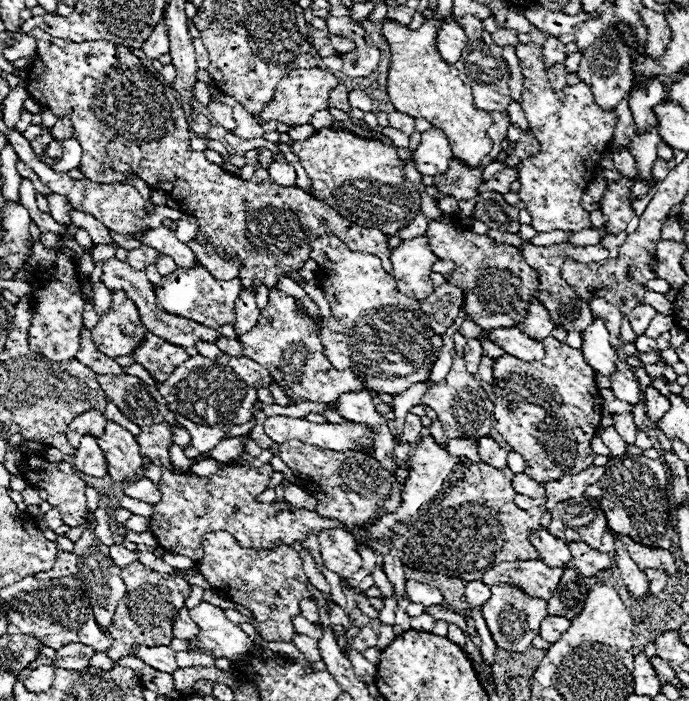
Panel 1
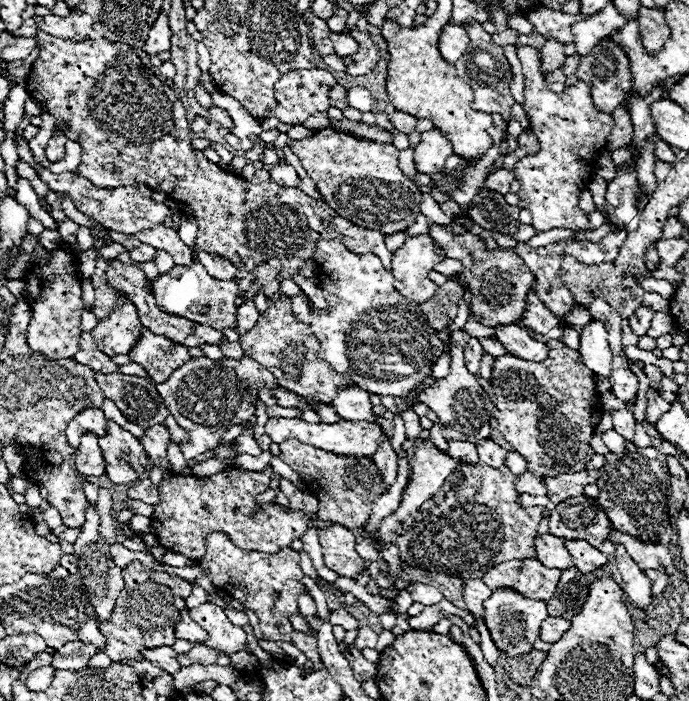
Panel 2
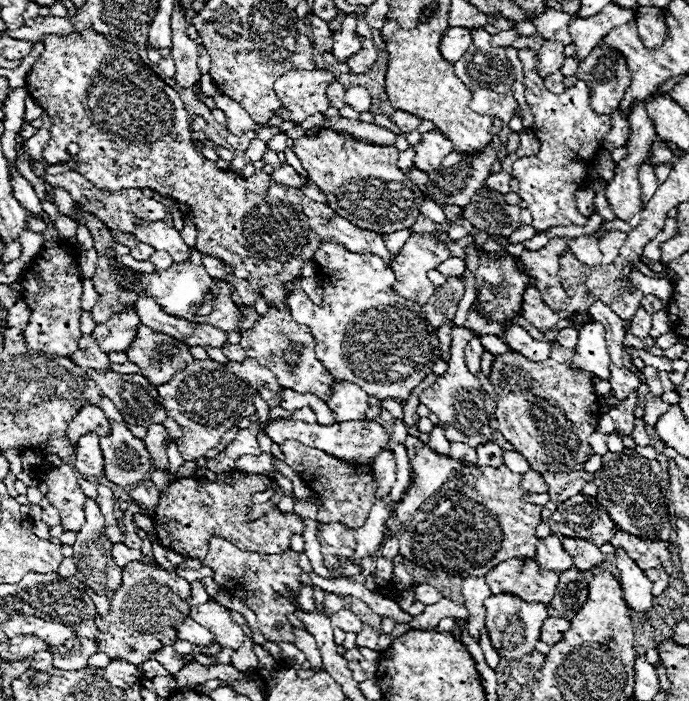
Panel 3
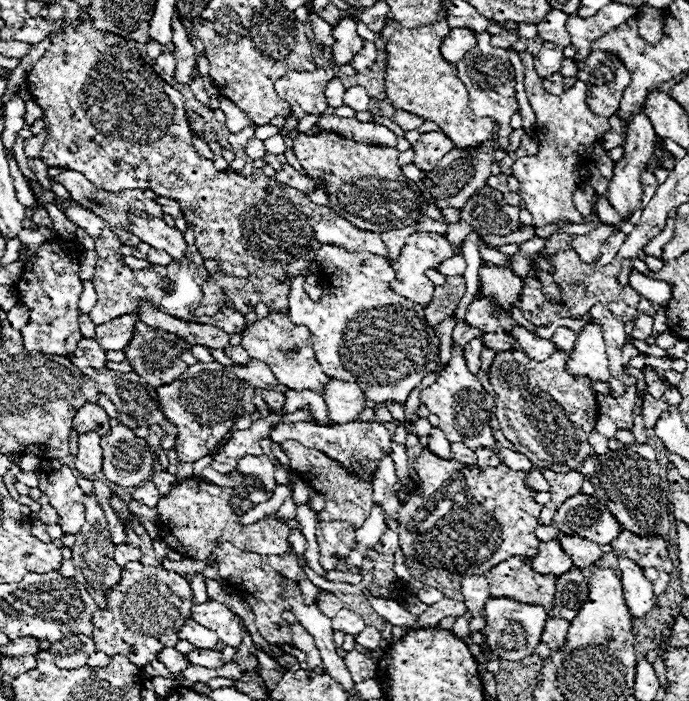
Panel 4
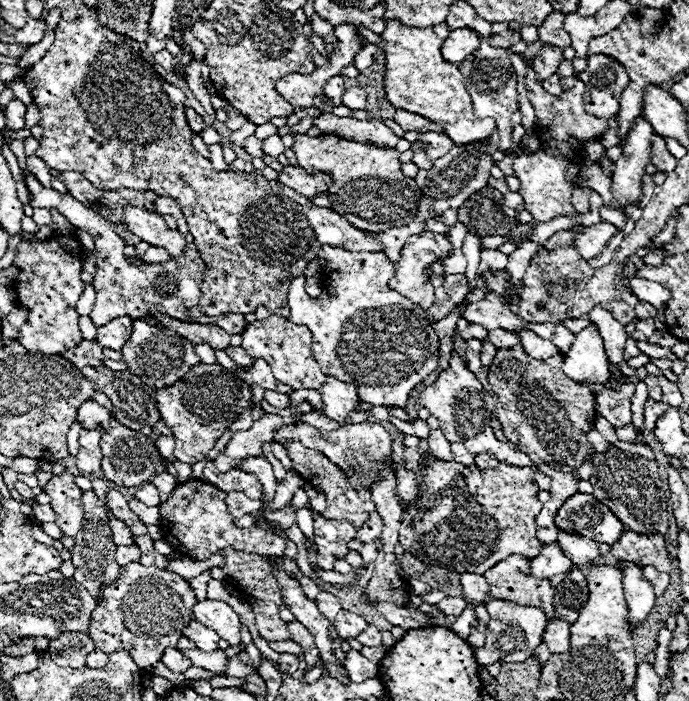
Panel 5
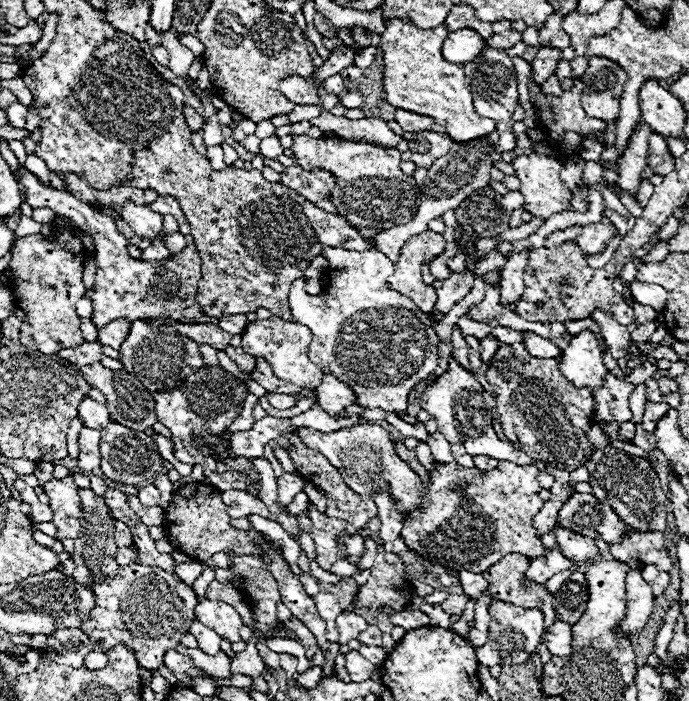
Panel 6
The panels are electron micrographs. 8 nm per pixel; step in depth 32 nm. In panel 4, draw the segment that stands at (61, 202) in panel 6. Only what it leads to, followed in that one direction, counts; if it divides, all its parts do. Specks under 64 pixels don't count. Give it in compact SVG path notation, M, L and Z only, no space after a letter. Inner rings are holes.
M30 180L30 188L38 200L38 206L46 206L46 204L54 204L58 206L66 218L70 222L74 222L78 228L84 228L96 242L96 272L94 274L94 288L96 288L96 294L98 294L98 300L96 300L96 306L92 308L90 312L90 318L92 322L98 326L98 324L106 324L110 322L112 318L116 316L122 316L122 314L140 314L140 300L150 300L152 304L158 306L158 310L170 314L170 316L178 316L180 320L189 322L196 322L202 324L212 324L212 326L218 326L222 328L224 332L228 334L240 334L244 330L244 314L240 312L234 312L234 310L222 310L214 316L196 317L192 316L190 312L194 308L198 308L200 300L202 300L202 284L206 280L206 268L204 268L204 260L200 256L200 252L196 250L194 244L188 244L188 250L186 250L186 256L182 260L172 260L168 266L150 266L146 270L134 270L130 266L124 264L124 256L120 254L120 238L114 234L114 230L94 212L90 212L88 208L80 206L78 202L74 202L70 198L68 204L60 204L56 194L52 190L44 190L38 182Z

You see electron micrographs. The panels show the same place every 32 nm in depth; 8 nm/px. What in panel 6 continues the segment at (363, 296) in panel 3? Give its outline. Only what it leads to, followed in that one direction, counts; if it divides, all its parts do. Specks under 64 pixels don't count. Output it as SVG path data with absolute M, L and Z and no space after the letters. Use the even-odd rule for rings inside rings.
M324 248L322 256L330 262L330 284L318 296L304 292L302 282L294 282L290 288L290 310L294 310L294 322L304 324L312 332L310 360L322 368L324 374L334 374L356 394L356 404L362 408L382 408L394 414L408 414L408 394L424 378L428 378L438 366L438 334L430 326L430 318L418 310L418 306L386 286L394 268L392 262L376 250L346 250Z

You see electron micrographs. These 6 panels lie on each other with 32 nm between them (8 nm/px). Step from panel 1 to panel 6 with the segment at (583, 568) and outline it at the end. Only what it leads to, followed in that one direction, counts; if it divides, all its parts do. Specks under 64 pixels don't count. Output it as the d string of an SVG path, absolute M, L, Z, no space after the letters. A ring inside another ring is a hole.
M556 524L554 534L556 534L558 550L572 562L586 562L598 554L594 540L590 540L586 536L578 536L578 532L558 528L558 524Z

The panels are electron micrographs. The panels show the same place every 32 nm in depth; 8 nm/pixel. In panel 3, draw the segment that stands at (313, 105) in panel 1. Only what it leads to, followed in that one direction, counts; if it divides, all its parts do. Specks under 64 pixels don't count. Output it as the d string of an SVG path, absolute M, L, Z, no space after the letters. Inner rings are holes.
M290 70L276 82L276 96L286 106L286 112L278 112L284 120L294 120L300 124L304 118L326 112L328 98L326 88L334 80L334 74L328 70Z

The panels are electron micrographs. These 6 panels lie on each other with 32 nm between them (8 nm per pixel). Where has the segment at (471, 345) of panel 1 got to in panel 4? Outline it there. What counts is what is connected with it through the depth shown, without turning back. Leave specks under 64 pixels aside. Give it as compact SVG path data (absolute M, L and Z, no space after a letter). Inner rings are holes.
M470 340L470 344L464 350L464 358L466 358L466 366L470 368L470 372L478 372L480 370L480 352L482 352L482 340Z

